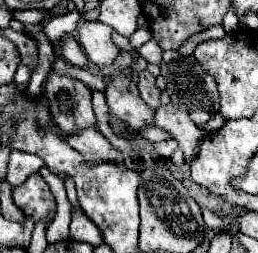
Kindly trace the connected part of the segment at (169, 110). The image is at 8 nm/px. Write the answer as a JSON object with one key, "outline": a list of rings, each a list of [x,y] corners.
{"outline":[[[162,105],[156,111],[156,125],[176,135],[176,141],[186,155],[186,165],[190,165],[198,153],[204,133],[194,125],[194,121],[190,121],[188,109],[184,105]]]}

